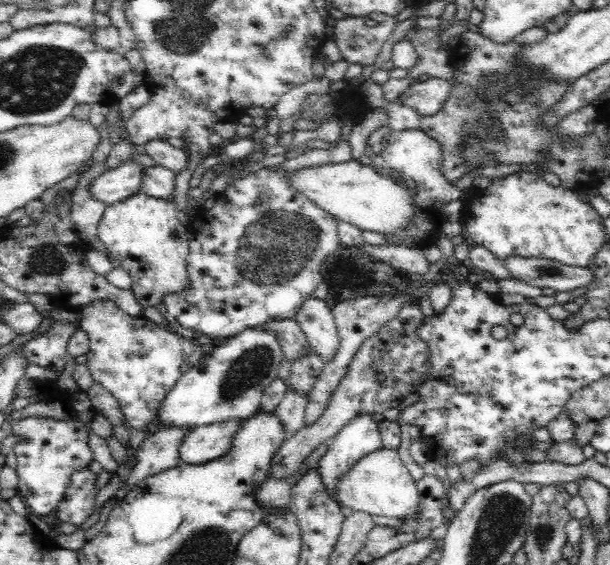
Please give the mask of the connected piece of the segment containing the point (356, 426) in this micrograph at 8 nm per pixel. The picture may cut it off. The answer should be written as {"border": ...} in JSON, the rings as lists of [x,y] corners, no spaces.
{"border":[[[359,413],[355,415],[351,421],[347,421],[347,425],[343,425],[341,429],[329,440],[328,450],[318,461],[318,470],[321,475],[323,484],[327,486],[327,492],[335,494],[338,478],[343,476],[345,470],[351,468],[351,465],[377,449],[381,449],[383,440],[381,437],[380,427],[381,419],[379,415],[373,413]]]}

